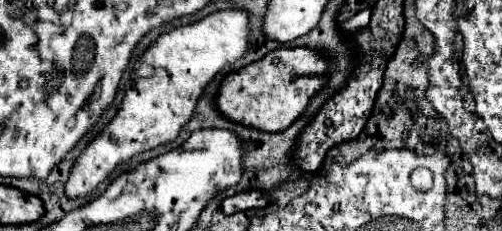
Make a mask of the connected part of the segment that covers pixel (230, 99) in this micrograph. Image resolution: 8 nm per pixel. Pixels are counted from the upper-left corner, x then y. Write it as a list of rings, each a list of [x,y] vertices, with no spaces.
[[[309,48],[273,50],[261,60],[227,74],[219,86],[215,106],[219,114],[225,114],[225,118],[229,118],[231,122],[239,122],[255,130],[281,132],[289,124],[293,124],[293,120],[307,108],[311,96],[327,82],[327,68],[329,60],[325,60],[315,50]]]

